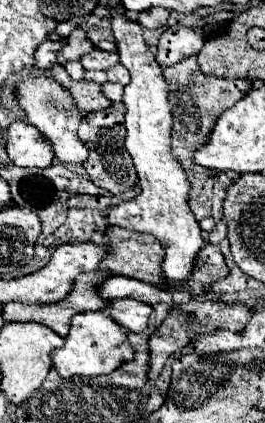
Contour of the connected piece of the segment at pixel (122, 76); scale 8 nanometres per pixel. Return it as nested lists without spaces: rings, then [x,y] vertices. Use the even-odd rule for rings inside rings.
[[[123,64],[113,66],[111,70],[107,70],[107,78],[109,78],[109,82],[119,82],[123,86],[129,84],[129,74],[127,74],[127,68]]]

